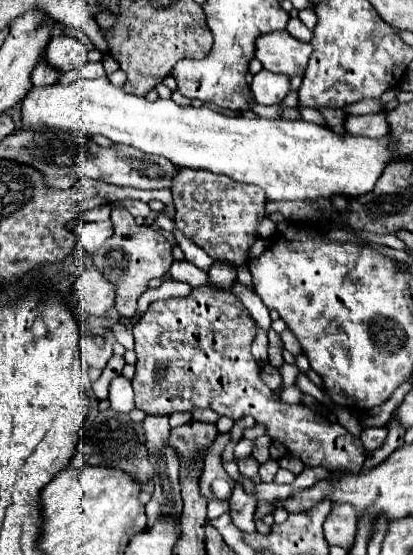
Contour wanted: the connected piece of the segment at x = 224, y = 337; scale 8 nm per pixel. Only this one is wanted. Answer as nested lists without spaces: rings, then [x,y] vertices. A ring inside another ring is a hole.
[[[192,288],[190,296],[186,298],[168,298],[160,302],[152,302],[146,314],[138,324],[132,328],[136,340],[136,374],[132,378],[134,386],[134,402],[136,408],[144,410],[146,414],[174,414],[174,412],[188,412],[194,408],[210,408],[220,416],[228,416],[232,420],[250,414],[256,422],[268,426],[268,436],[272,440],[282,442],[288,452],[304,462],[304,466],[324,466],[326,470],[346,468],[352,472],[360,472],[364,460],[368,458],[368,450],[362,446],[360,438],[350,434],[338,422],[330,422],[328,418],[318,416],[314,410],[306,408],[304,404],[282,404],[272,390],[260,380],[260,370],[250,354],[250,346],[256,338],[256,322],[252,320],[246,306],[230,292],[230,288]],[[164,362],[168,368],[160,376],[156,374],[156,366]]]

